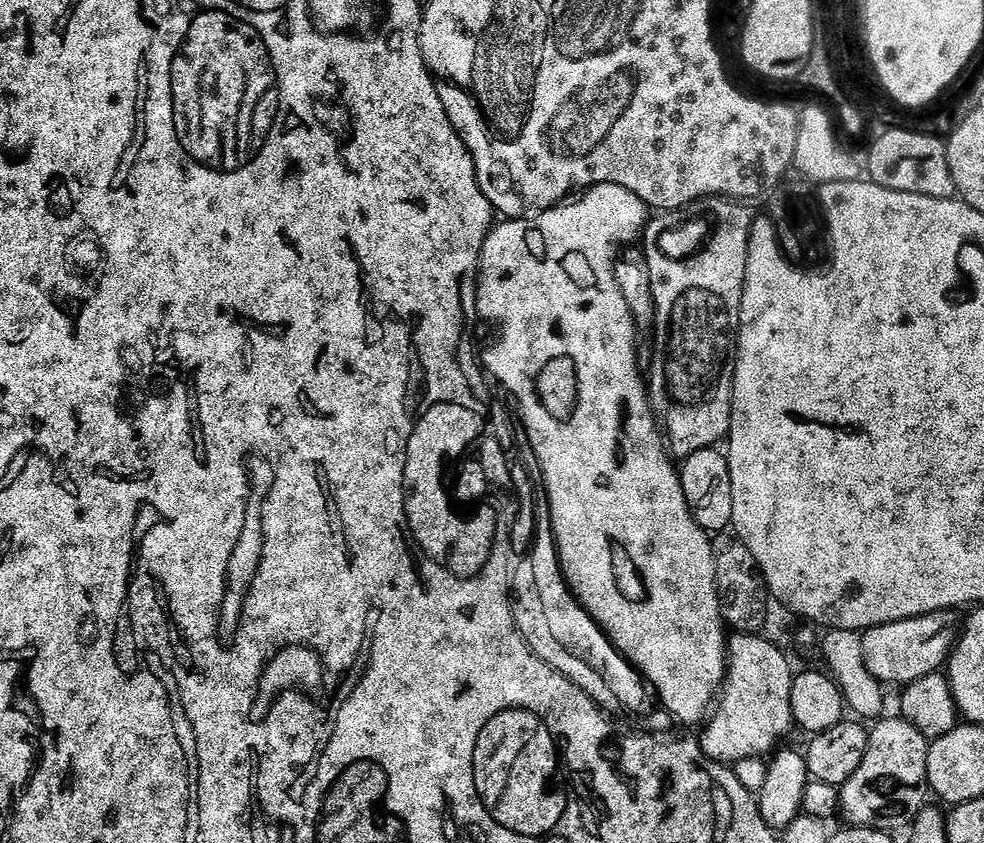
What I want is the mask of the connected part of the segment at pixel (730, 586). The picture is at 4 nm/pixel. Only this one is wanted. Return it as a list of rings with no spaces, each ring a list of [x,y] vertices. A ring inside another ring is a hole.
[[[717,533],[711,541],[713,551],[718,552],[715,566],[716,588],[719,590],[721,612],[725,623],[740,634],[759,633],[765,624],[770,593],[764,576],[757,566],[757,559],[733,533]]]

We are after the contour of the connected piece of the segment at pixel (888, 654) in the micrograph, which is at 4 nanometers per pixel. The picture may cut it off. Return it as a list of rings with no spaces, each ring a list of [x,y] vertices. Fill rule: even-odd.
[[[956,610],[931,612],[918,618],[899,620],[867,629],[862,635],[862,658],[866,658],[866,666],[870,670],[870,674],[874,674],[874,678],[884,686],[889,686],[888,684],[907,686],[915,680],[926,678],[927,675],[939,673],[947,665],[948,657],[951,656],[956,641],[961,635],[962,616],[960,620],[960,615],[961,613]]]

